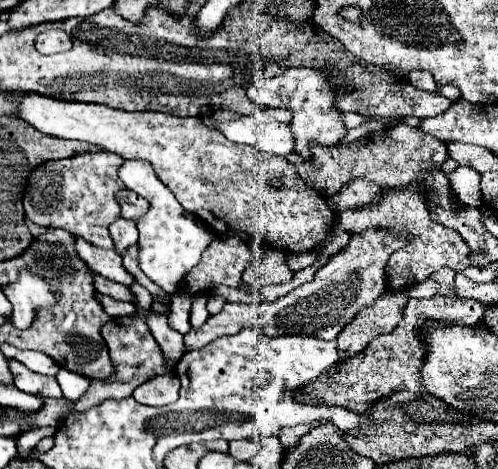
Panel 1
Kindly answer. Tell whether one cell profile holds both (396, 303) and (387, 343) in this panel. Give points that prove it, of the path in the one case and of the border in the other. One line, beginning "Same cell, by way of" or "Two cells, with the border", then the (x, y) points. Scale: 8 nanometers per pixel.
Two cells, with the border (362, 353), (370, 345), (370, 342), (374, 341), (374, 338), (378, 338), (382, 334), (389, 334), (396, 329), (396, 326), (402, 321), (409, 298)

